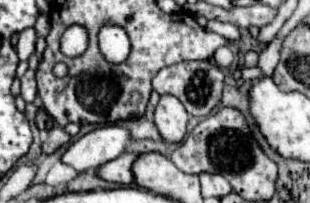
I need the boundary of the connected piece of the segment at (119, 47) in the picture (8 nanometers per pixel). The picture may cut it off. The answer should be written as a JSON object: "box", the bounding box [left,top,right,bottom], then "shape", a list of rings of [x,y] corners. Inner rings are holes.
{"box":[99,24,131,64],"shape":[[[105,24],[99,30],[99,48],[107,62],[121,64],[121,62],[125,62],[125,58],[129,58],[131,42],[129,42],[129,36],[125,34],[125,30],[121,30],[121,26]]]}

